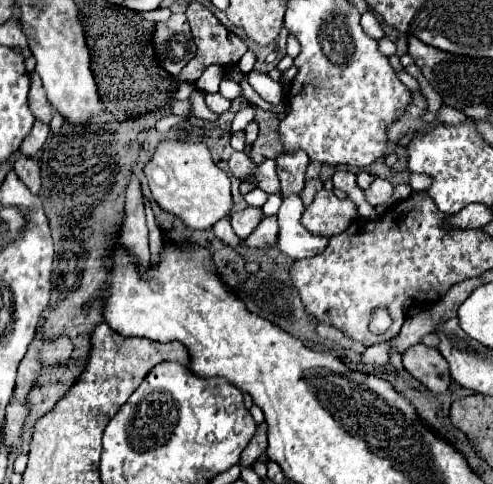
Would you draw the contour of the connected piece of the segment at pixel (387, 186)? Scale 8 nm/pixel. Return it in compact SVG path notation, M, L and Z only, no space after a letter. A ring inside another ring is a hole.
M377 178L365 192L365 198L367 198L367 202L371 206L381 206L381 204L389 202L391 196L393 196L391 182L389 180L381 180L381 178Z

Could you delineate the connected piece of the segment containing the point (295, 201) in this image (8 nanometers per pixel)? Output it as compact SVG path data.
M285 198L277 214L279 218L277 248L281 254L293 260L315 256L323 252L323 246L327 246L327 238L309 234L309 230L301 224L301 212L297 210L301 210L299 198Z

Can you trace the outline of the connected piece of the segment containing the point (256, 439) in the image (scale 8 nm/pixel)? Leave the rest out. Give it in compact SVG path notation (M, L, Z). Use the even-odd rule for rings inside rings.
M263 422L263 424L257 426L255 436L247 444L247 448L243 450L241 460L239 460L239 466L241 468L251 468L255 464L255 460L265 452L265 448L267 448L267 424Z

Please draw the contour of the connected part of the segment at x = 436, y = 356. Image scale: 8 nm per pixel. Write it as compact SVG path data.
M425 344L411 346L411 350L403 354L403 364L415 380L419 380L427 390L435 394L445 392L451 384L449 364L437 348Z

